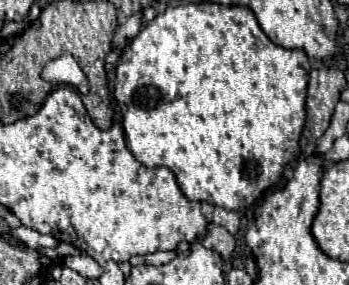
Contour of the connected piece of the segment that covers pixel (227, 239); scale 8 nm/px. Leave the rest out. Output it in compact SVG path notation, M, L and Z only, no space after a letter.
M209 223L207 235L203 237L201 243L205 247L217 251L225 261L229 261L235 251L235 237L231 233L227 233L227 229L223 229L221 225L215 225L215 223Z

